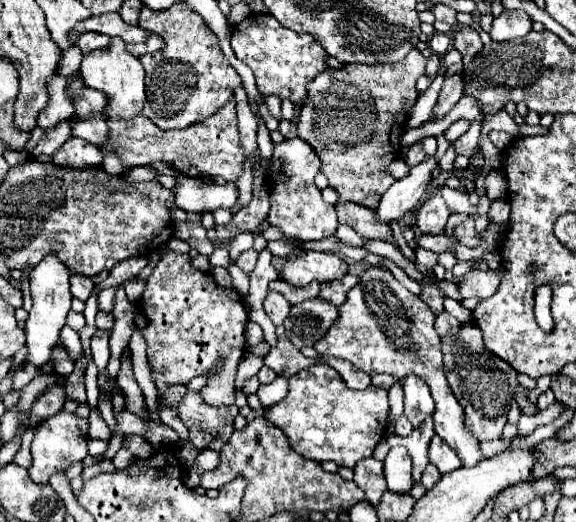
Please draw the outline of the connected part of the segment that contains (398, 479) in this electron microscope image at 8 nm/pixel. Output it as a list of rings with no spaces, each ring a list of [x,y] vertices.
[[[391,448],[385,458],[385,480],[387,488],[395,494],[409,494],[411,480],[411,456],[407,448]]]

